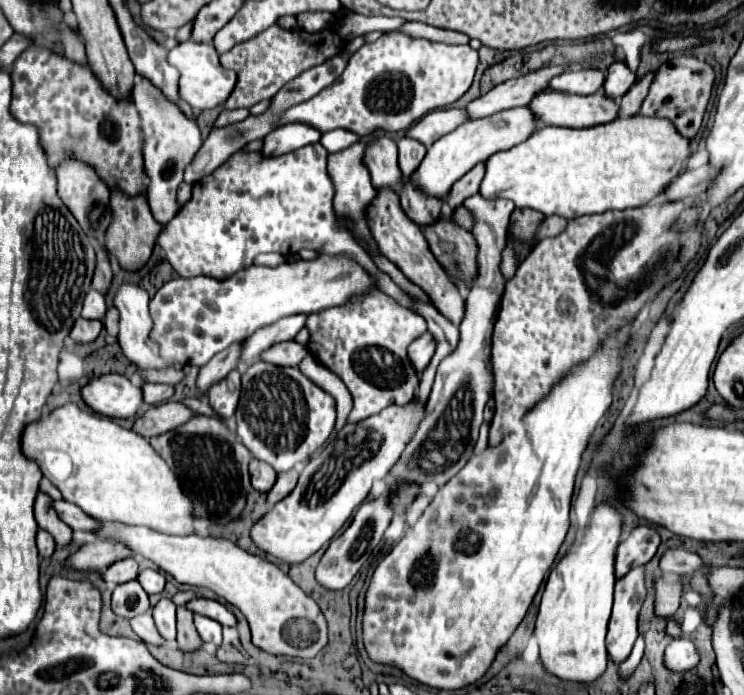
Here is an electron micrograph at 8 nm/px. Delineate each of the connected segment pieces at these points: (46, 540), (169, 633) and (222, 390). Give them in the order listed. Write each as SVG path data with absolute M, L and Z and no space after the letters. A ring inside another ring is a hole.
M39 530L37 532L37 548L39 548L39 554L43 558L49 558L53 554L53 550L55 550L53 536L49 532L45 532L45 530Z
M161 598L153 608L153 620L161 636L169 642L175 640L175 602L171 598Z
M231 370L221 382L215 382L207 394L213 410L223 418L231 418L237 408L237 398L241 392L241 372Z

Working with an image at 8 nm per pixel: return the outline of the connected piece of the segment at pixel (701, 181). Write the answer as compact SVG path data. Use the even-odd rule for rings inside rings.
M709 161L695 170L683 172L681 176L673 180L673 184L667 186L665 198L667 200L693 200L705 190L705 186L709 186L709 182L713 182L713 176L715 176L715 170Z

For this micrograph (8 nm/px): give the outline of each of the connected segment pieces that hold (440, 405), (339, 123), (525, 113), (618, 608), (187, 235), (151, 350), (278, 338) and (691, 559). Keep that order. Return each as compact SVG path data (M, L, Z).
M475 194L475 196L469 196L463 202L463 206L473 214L473 236L475 236L477 248L479 248L479 252L477 252L477 276L473 278L469 296L465 298L465 316L463 316L463 322L459 326L459 344L449 356L445 356L441 360L441 364L437 368L435 384L433 384L433 390L431 390L431 396L429 396L429 402L427 402L429 414L427 414L425 422L421 422L417 434L413 436L413 442L409 442L409 446L401 454L399 462L389 472L389 476L395 482L391 482L387 486L387 494L395 484L405 482L405 480L419 482L421 486L425 486L425 484L431 484L431 482L433 484L439 482L439 478L441 478L441 484L445 484L451 476L455 476L467 464L467 460L471 458L473 446L475 446L477 436L479 436L483 408L485 408L485 404L487 404L487 400L491 398L491 392L493 392L493 376L489 372L491 334L493 334L493 322L495 322L495 316L497 316L497 306L501 302L501 294L503 294L503 288L505 288L505 278L503 278L503 274L499 270L499 264L501 264L501 252L503 252L505 242L507 242L509 216L515 210L515 204L505 200L505 198L487 200L481 194Z
M389 32L361 46L331 86L311 100L289 108L281 118L281 126L287 122L305 122L319 132L345 128L357 136L369 136L375 130L403 132L427 112L459 100L469 90L477 64L479 54L469 44L441 44L411 38L405 32Z
M529 106L509 108L509 110L501 110L499 114L493 114L487 118L469 120L461 124L459 128L455 128L453 132L439 138L433 146L429 146L421 166L411 174L411 182L417 182L417 186L425 190L427 194L441 198L477 162L487 160L495 152L509 150L517 146L519 142L525 142L535 130L537 130L537 118L533 116Z
M633 568L615 584L615 602L607 632L607 654L615 664L621 664L631 654L637 640L637 610L641 608L643 600L643 568Z
M317 142L281 156L237 152L209 176L193 184L191 200L159 234L159 246L179 276L229 278L253 264L257 254L277 252L295 256L303 248L319 254L347 254L377 278L379 290L401 306L413 306L409 296L377 266L353 236L335 226L333 186L327 174L327 150Z
M123 284L117 290L115 296L115 308L121 312L121 320L119 320L119 346L123 350L123 354L129 358L129 362L133 362L137 368L155 368L155 370L163 370L169 368L169 362L165 362L159 356L159 344L149 336L151 328L153 328L153 320L149 316L149 296L143 288L133 286L133 284Z
M295 314L295 316L281 318L281 320L273 322L271 326L265 326L265 328L257 330L249 340L245 340L241 364L247 366L253 358L257 358L271 344L283 342L283 340L293 340L297 336L297 332L305 326L305 318L307 318L305 314Z
M675 548L675 550L665 550L663 552L663 556L659 560L659 566L661 566L663 574L687 576L687 574L691 574L695 570L701 570L703 562L701 562L701 558L697 554Z

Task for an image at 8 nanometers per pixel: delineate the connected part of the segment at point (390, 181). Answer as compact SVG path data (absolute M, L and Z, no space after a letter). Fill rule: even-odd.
M381 136L367 144L365 148L365 166L369 168L371 182L375 188L399 186L403 174L397 164L397 144L395 140Z

